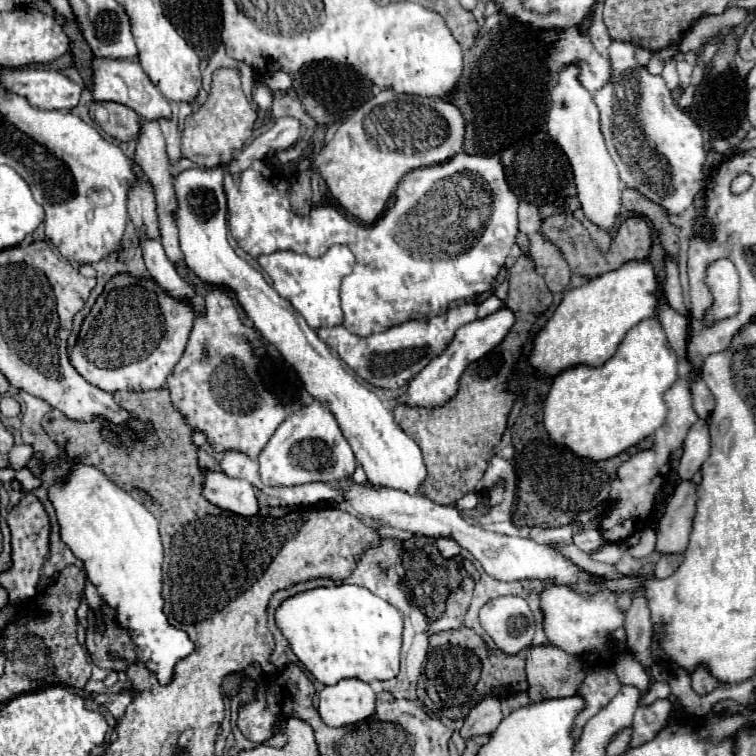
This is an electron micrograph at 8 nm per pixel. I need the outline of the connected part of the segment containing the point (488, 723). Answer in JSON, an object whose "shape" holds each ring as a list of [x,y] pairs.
{"shape":[[[487,694],[479,704],[475,704],[465,718],[465,724],[461,728],[463,738],[479,736],[479,734],[493,734],[503,720],[501,716],[501,706],[499,700],[491,694]]]}

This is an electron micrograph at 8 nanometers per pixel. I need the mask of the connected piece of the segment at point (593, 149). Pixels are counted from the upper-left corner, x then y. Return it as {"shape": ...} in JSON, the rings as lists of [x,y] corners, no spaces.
{"shape":[[[579,62],[565,66],[557,74],[557,84],[549,92],[547,132],[553,138],[553,142],[557,142],[559,148],[565,152],[573,168],[577,198],[581,202],[585,216],[601,228],[613,228],[621,212],[623,182],[605,146],[605,138],[601,134],[601,124],[599,124],[599,108],[595,104],[595,98],[589,90],[581,86]]]}

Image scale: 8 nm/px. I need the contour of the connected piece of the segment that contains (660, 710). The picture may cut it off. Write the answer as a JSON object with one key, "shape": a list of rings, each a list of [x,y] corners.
{"shape":[[[667,698],[655,700],[651,706],[637,708],[635,720],[633,720],[633,736],[629,742],[629,748],[637,748],[657,736],[661,728],[665,728],[673,704]]]}

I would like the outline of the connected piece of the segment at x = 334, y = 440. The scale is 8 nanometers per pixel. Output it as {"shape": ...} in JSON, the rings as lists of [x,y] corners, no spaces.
{"shape":[[[313,400],[287,416],[261,450],[257,462],[265,486],[281,486],[281,472],[301,482],[341,482],[351,478],[357,466],[353,450],[341,434],[331,408],[319,400]]]}

